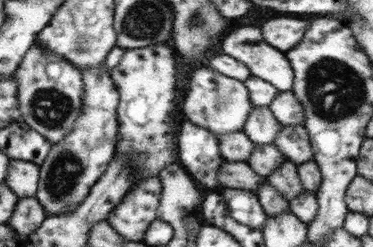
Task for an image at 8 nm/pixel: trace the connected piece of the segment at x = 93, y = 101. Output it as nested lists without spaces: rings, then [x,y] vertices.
[[[102,64],[94,69],[81,71],[83,82],[83,101],[81,104],[82,115],[74,122],[72,132],[60,142],[54,144],[49,152],[49,157],[41,165],[40,182],[35,198],[42,204],[48,216],[64,214],[70,207],[76,210],[78,206],[89,196],[92,188],[105,176],[106,170],[116,158],[117,142],[120,137],[120,89],[113,82],[109,68]]]

